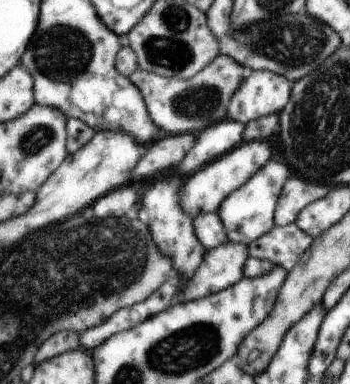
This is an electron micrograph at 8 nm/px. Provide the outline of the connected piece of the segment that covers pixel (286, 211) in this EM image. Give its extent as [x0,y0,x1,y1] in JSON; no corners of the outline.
[273,177,328,226]

